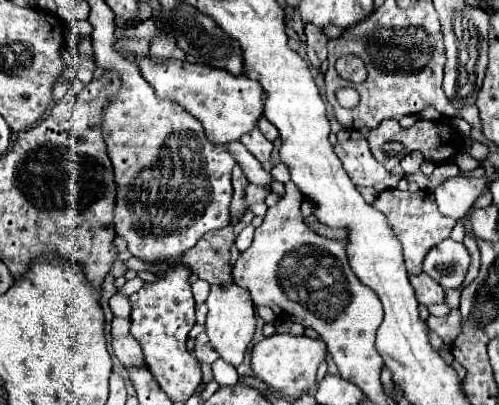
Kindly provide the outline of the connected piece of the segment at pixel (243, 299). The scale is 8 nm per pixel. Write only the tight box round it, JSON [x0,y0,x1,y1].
[205,283,257,367]

